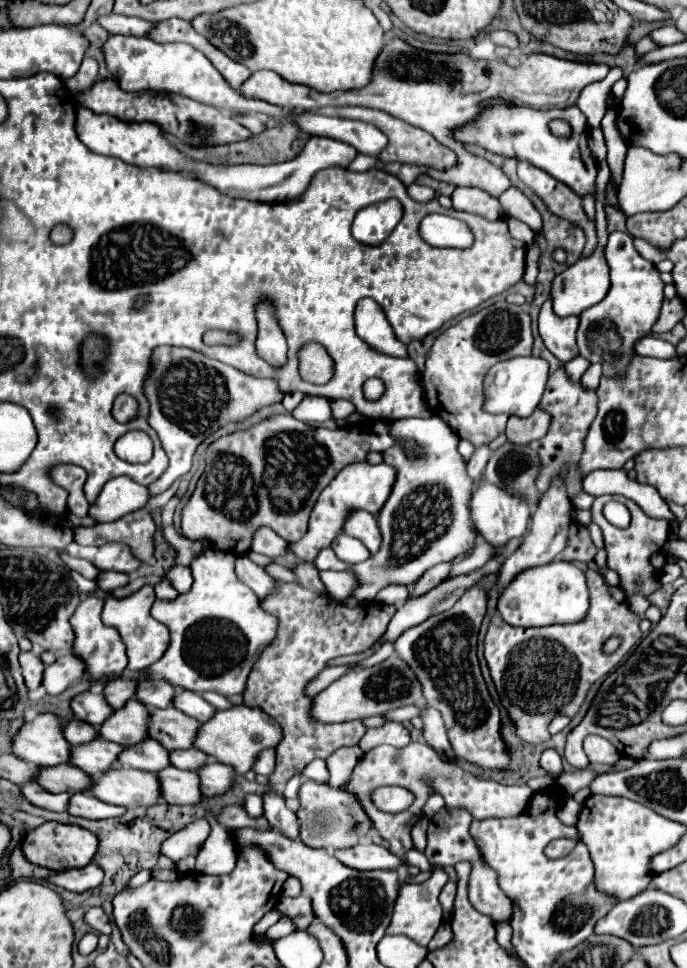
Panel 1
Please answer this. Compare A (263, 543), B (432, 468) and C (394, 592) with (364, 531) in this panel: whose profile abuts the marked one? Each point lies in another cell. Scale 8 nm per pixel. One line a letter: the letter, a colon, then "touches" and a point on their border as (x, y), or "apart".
A: apart
B: touches (379, 533)
C: apart

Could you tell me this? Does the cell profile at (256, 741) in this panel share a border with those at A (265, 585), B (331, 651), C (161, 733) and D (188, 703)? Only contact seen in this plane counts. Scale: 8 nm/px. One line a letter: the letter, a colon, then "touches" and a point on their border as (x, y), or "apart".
A: apart
B: touches (271, 717)
C: touches (195, 736)
D: touches (209, 718)

